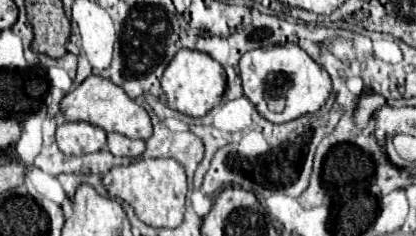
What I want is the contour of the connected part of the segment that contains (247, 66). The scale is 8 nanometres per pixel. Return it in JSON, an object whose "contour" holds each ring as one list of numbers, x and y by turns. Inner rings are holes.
{"contour":[[297,43,247,51,241,61,243,95,255,105,261,117,271,123,287,123,301,115,319,111,331,95,331,79]]}

